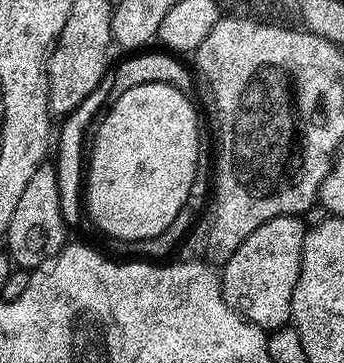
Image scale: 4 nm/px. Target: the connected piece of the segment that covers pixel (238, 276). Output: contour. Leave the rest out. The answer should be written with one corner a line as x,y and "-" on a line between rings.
298,216
270,218
222,266
224,301
251,324
265,330
285,327
292,318
292,295
302,266
305,221

